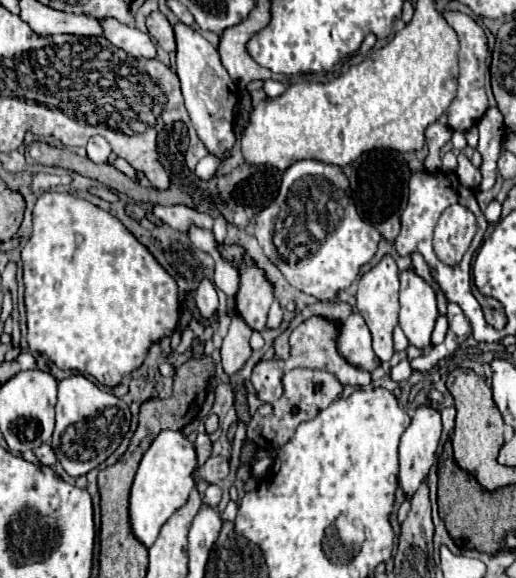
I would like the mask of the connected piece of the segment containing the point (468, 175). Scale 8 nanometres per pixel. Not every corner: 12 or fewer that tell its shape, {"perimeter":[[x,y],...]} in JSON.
{"perimeter":[[464,153],[458,155],[456,175],[464,187],[482,179],[478,167]]}

